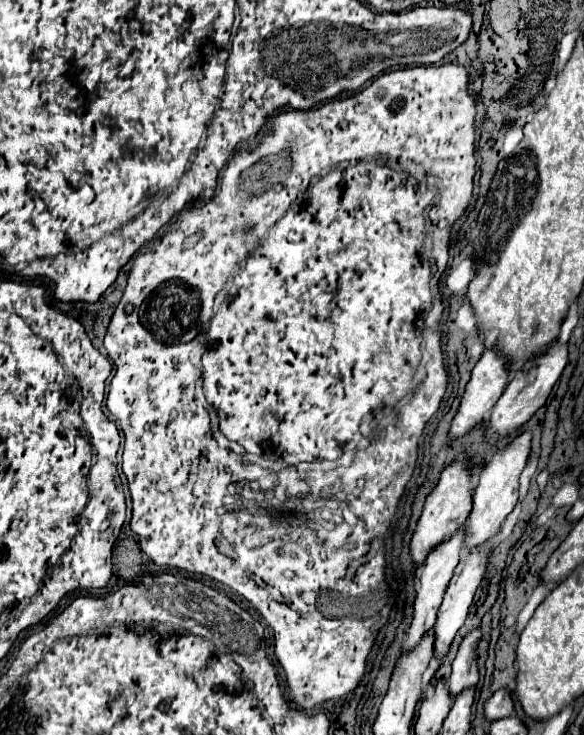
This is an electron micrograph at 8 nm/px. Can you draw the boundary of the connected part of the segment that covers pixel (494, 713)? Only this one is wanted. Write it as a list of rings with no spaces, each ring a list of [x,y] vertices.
[[[499,689],[487,703],[485,703],[485,717],[487,719],[503,719],[515,711],[515,697],[509,689]]]

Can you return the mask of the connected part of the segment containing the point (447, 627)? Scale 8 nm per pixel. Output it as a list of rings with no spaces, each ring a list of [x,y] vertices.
[[[491,541],[487,543],[481,543],[477,547],[473,547],[471,551],[463,553],[455,573],[453,573],[453,579],[449,583],[449,589],[443,597],[443,603],[441,603],[441,609],[439,609],[439,615],[437,615],[437,621],[435,621],[435,629],[437,629],[437,641],[435,641],[435,655],[443,653],[449,649],[455,633],[463,627],[465,619],[467,619],[467,613],[469,613],[469,607],[473,603],[473,597],[475,597],[475,591],[479,589],[481,581],[485,579],[485,571],[491,563]]]

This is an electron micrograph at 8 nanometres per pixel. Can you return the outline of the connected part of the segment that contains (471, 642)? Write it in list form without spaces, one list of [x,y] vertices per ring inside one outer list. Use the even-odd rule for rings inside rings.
[[[477,627],[471,633],[467,633],[459,645],[459,653],[453,661],[453,673],[449,679],[449,691],[453,693],[453,697],[455,697],[455,693],[461,693],[461,689],[473,687],[479,683],[477,645],[479,645],[481,637],[483,637],[481,627]]]

